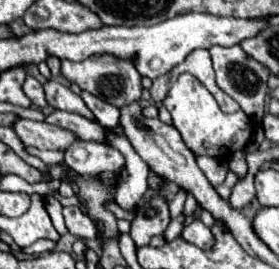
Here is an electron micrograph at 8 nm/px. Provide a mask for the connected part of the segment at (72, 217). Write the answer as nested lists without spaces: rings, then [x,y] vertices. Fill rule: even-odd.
[[[64,207],[64,219],[66,227],[74,237],[80,239],[96,239],[98,237],[98,225],[80,211],[80,207]]]

